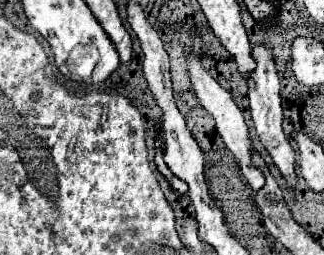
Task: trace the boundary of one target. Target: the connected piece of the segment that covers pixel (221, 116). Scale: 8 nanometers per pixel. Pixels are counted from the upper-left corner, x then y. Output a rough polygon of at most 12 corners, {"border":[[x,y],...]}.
{"border":[[191,51],[193,93],[215,119],[227,149],[257,193],[265,175],[253,165],[243,113]]}

